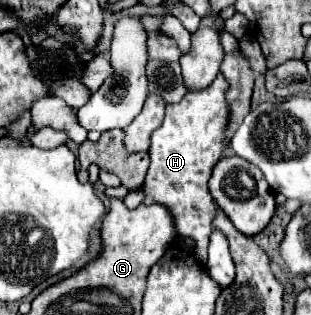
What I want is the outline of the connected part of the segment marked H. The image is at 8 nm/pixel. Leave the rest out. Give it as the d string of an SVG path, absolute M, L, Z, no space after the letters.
M222 74L216 76L216 80L202 88L202 90L190 90L178 104L170 104L166 106L166 116L160 128L156 128L150 136L150 168L144 180L144 204L164 204L168 206L168 210L174 216L176 222L176 230L182 236L192 236L196 240L196 254L200 262L206 262L206 244L208 238L212 234L212 218L214 218L214 200L208 192L208 180L212 176L212 168L214 164L222 158L222 148L226 148L226 142L222 140L222 132L226 128L226 80Z

